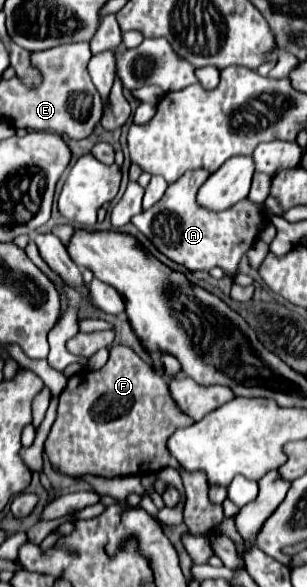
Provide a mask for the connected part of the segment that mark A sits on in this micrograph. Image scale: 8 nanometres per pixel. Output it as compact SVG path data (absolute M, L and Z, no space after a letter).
M197 169L187 171L179 181L169 185L167 193L151 209L135 215L131 223L171 261L185 265L189 271L209 271L221 267L229 277L235 277L239 271L241 257L255 245L261 231L267 225L267 215L263 207L253 203L249 197L235 203L235 207L223 211L207 211L195 203L195 193L207 181L211 173Z

